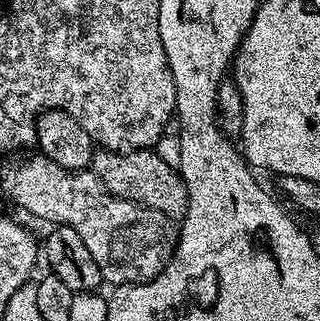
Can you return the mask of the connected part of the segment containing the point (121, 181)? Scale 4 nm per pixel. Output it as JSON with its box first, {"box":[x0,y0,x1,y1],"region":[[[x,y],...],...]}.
{"box":[91,149,187,219],"region":[[[100,149],[91,166],[113,196],[161,212],[169,219],[182,219],[187,212],[187,185],[178,169],[172,163],[170,166],[161,155],[155,153],[154,149],[134,150],[128,154]]]}

